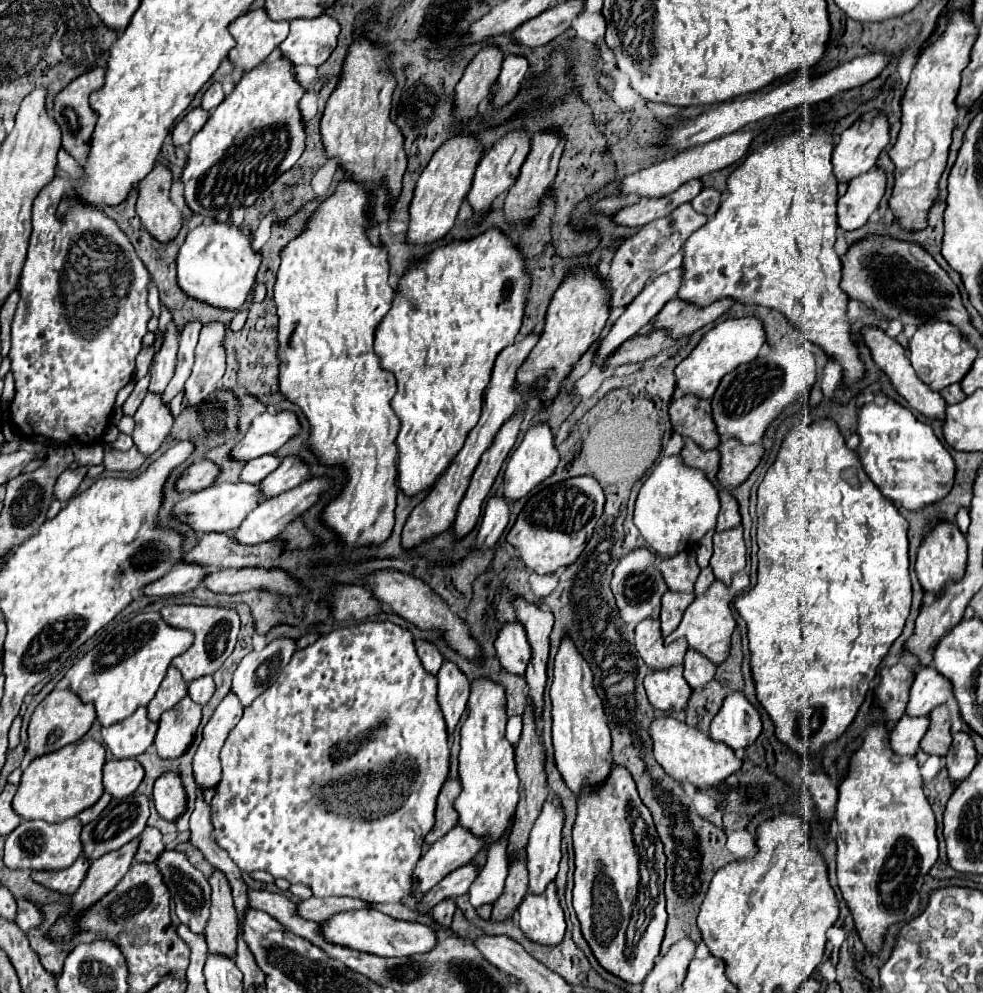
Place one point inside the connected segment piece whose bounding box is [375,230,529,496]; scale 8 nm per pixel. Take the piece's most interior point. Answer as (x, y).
(458, 308)

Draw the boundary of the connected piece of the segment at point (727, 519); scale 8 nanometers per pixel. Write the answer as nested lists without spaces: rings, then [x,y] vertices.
[[[719,490],[719,498],[721,498],[721,512],[719,512],[719,520],[717,520],[717,532],[735,528],[741,524],[741,514],[739,514],[739,504],[737,500],[731,496],[729,490]]]

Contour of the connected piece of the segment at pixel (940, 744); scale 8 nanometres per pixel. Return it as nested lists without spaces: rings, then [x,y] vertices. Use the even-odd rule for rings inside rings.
[[[947,704],[937,706],[929,714],[929,728],[921,740],[921,748],[927,754],[935,756],[945,756],[951,746],[951,718],[949,718],[949,708]]]

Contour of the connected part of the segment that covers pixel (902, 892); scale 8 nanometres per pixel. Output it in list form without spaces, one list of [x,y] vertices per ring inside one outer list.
[[[881,724],[881,726],[869,726],[867,734],[863,738],[861,748],[855,752],[855,756],[851,758],[851,772],[845,776],[845,780],[839,784],[839,800],[837,800],[837,812],[835,812],[835,826],[839,830],[839,834],[835,834],[835,842],[837,842],[837,882],[839,882],[839,890],[843,894],[843,900],[847,902],[847,908],[851,910],[853,916],[853,924],[859,932],[859,938],[865,946],[865,950],[873,956],[883,948],[883,940],[885,934],[889,930],[889,926],[899,924],[899,922],[909,922],[911,918],[915,918],[921,912],[921,886],[925,880],[925,874],[931,870],[931,866],[937,862],[937,838],[935,838],[935,816],[931,810],[931,804],[927,802],[927,796],[923,792],[923,778],[919,774],[919,766],[915,758],[903,758],[899,764],[893,762],[893,750],[889,748],[889,730]]]

